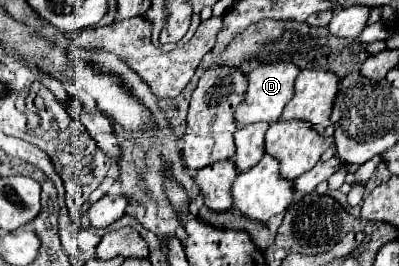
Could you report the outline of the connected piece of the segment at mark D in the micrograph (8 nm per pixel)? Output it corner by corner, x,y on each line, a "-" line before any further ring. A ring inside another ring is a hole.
272,63
272,65
260,65
254,71
248,73
248,91
242,105
236,109
236,121
238,125
250,125
258,121
278,121
286,103
294,97
294,79
298,77
298,67
294,63

